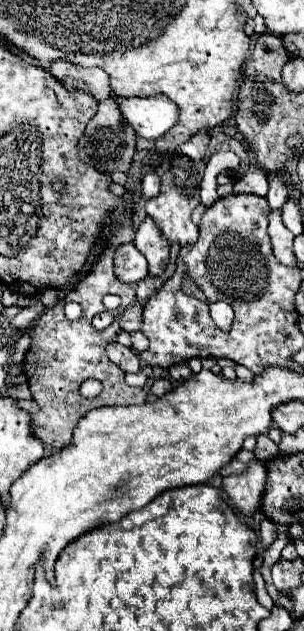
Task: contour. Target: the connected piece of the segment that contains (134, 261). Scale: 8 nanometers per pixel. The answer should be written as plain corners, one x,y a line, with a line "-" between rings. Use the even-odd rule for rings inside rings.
124,244
116,248
114,274
120,282
126,282
126,284
136,284
148,274
146,258
136,250
134,244

